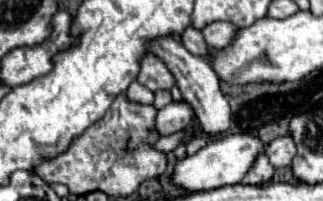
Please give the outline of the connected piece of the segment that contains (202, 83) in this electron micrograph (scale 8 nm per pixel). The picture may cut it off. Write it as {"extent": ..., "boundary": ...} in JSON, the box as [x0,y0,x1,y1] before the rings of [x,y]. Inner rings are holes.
{"extent":[149,37,231,135],"boundary":[[[171,37],[153,41],[149,51],[155,53],[157,57],[161,57],[167,63],[167,67],[171,69],[171,73],[177,79],[177,85],[181,89],[183,99],[195,109],[195,115],[197,115],[197,119],[201,123],[201,129],[207,135],[225,133],[229,129],[229,125],[231,125],[231,107],[229,107],[229,101],[223,97],[223,93],[219,89],[219,77],[215,75],[213,67],[209,63],[205,63],[203,57],[191,55],[179,41],[175,41]]]}

